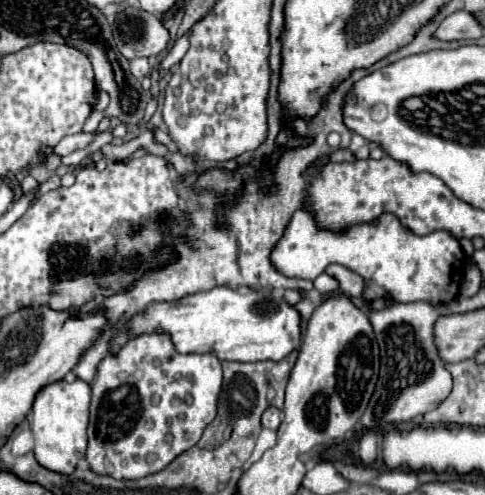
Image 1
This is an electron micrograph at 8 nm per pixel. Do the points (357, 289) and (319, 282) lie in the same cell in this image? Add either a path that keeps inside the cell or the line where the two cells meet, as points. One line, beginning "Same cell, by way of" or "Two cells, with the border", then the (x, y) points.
Two cells, with the border (325, 272), (329, 272), (330, 275), (333, 275), (338, 280), (339, 290)

